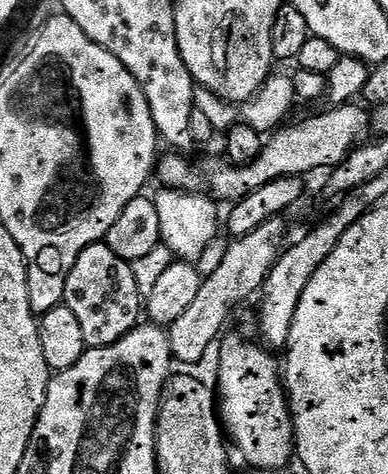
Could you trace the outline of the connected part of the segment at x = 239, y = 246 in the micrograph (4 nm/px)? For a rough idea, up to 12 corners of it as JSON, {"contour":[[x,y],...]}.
{"contour":[[282,216],[229,241],[168,329],[177,363],[200,363],[287,243]]}

